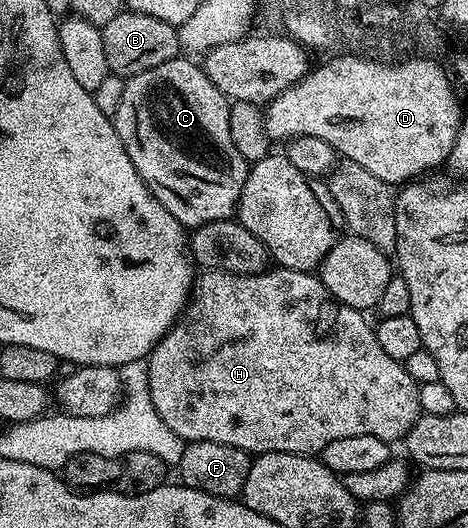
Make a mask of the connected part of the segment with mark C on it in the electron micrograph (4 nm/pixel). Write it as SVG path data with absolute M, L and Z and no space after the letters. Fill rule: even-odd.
M178 56L167 60L167 64L159 64L159 68L125 79L123 100L119 100L119 108L111 116L119 140L123 140L123 148L127 148L127 156L131 156L131 164L135 164L135 172L139 172L159 204L186 228L233 218L250 168L231 140L231 127L227 125L230 99L219 92L204 69L192 61L196 62L192 57Z

